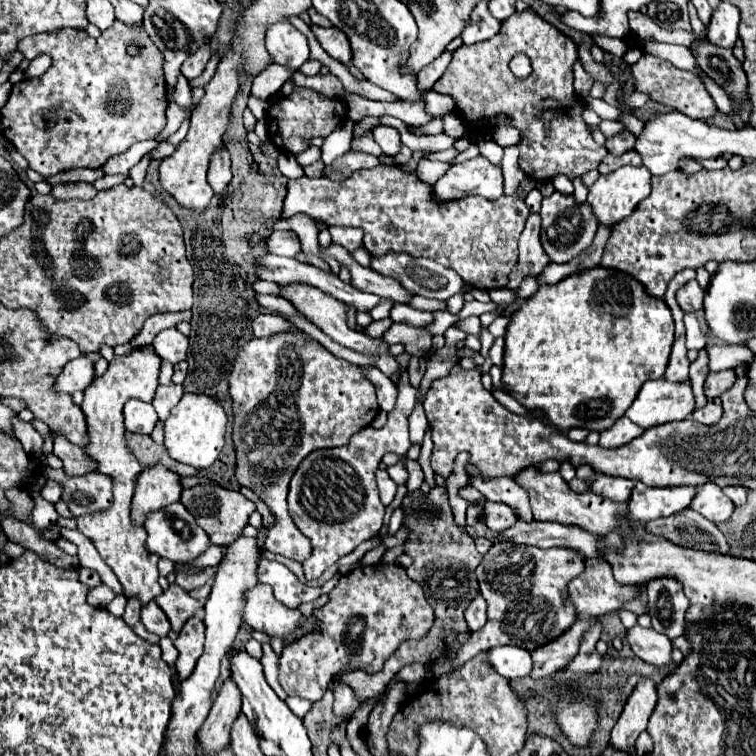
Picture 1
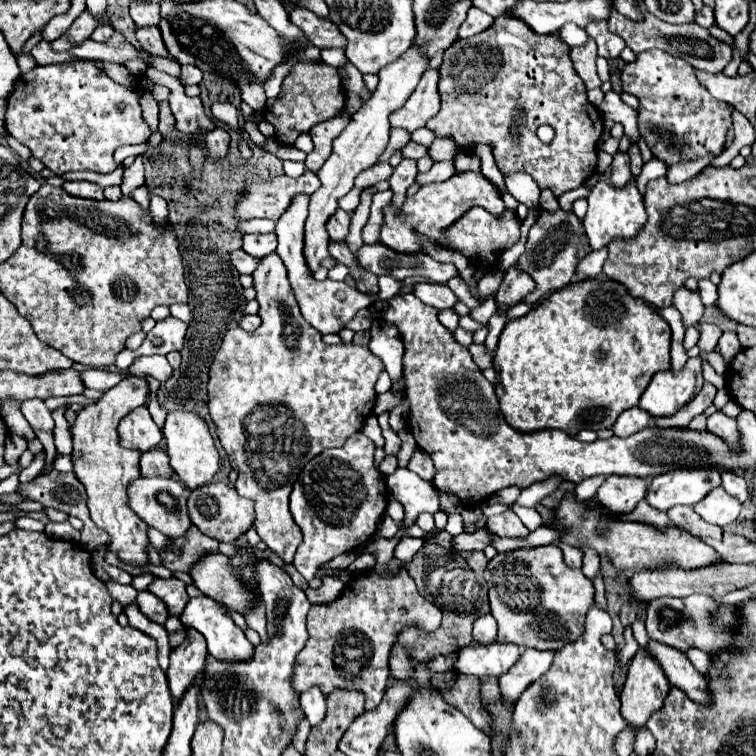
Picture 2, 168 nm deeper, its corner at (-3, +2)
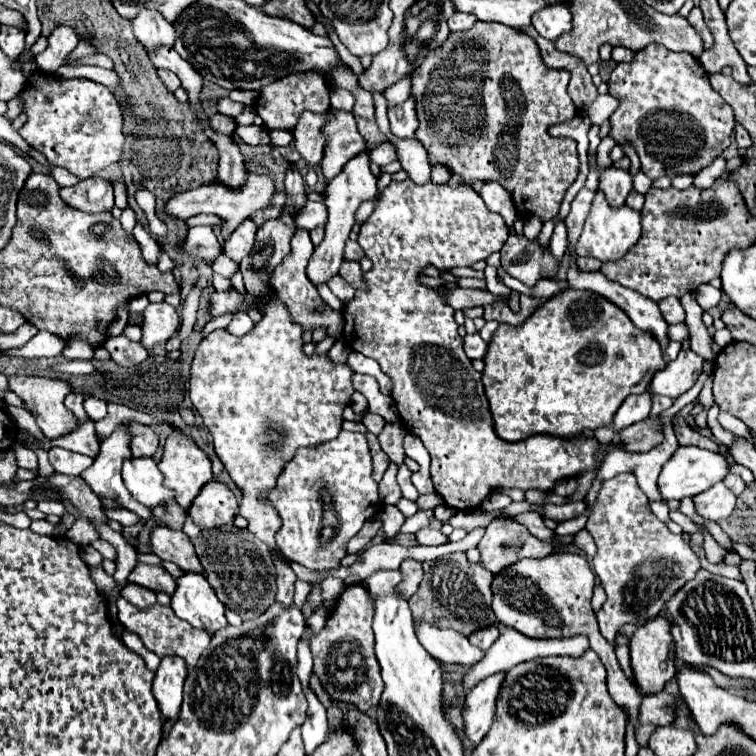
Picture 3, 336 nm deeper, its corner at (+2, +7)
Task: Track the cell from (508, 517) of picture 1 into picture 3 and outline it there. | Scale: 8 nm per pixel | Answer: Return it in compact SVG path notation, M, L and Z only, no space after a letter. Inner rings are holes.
M491 520L485 530L485 536L477 544L481 552L481 564L491 572L499 574L503 568L515 564L515 560L523 558L543 558L555 552L551 544L541 542L533 536L533 542L527 544L531 538L529 530L513 520Z

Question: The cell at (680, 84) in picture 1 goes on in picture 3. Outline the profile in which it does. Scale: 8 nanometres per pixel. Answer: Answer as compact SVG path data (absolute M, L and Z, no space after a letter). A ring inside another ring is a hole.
M649 44L639 50L631 62L621 62L613 68L609 78L609 94L619 100L619 108L609 118L609 136L619 144L631 144L641 160L641 170L647 178L699 174L705 166L713 164L717 156L731 144L735 118L731 106L709 84L709 74L699 60L689 52L671 52L659 44Z

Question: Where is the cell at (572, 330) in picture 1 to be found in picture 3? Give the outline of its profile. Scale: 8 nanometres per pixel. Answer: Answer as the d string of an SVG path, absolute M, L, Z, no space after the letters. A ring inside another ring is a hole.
M573 288L541 304L523 326L499 326L483 362L483 386L495 422L495 434L509 442L519 442L535 434L569 440L587 428L597 430L609 426L619 404L631 394L645 392L655 372L665 368L661 346L651 332L635 328L627 314L603 296Z

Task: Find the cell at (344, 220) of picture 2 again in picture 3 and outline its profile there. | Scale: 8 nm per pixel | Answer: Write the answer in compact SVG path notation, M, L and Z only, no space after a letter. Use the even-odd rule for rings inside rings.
M309 202L303 206L303 212L295 212L295 226L313 230L327 222L327 208L323 202Z

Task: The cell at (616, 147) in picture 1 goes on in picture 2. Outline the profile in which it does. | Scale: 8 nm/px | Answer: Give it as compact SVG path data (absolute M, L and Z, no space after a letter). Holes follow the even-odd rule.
M622 151L614 153L614 161L612 161L612 167L610 169L612 169L612 177L610 177L612 185L618 185L618 187L624 185L628 181L628 177L632 177L628 153L622 153Z

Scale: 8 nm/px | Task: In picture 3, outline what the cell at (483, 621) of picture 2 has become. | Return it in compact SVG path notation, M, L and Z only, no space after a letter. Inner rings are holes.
M489 626L489 628L483 628L479 632L473 632L469 636L469 642L475 644L477 648L483 648L483 650L489 650L491 644L499 638L499 626Z

